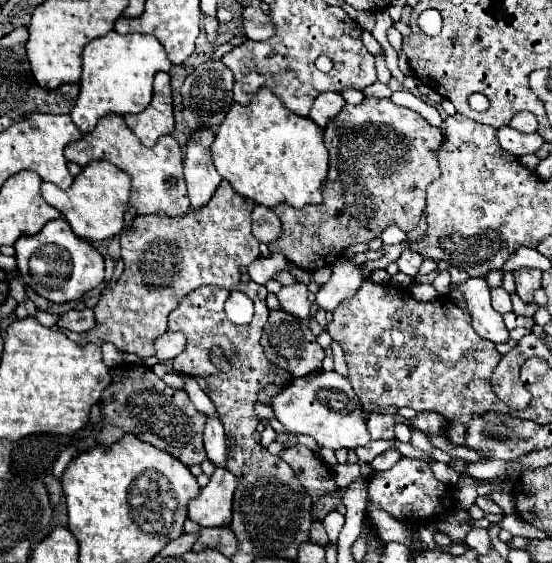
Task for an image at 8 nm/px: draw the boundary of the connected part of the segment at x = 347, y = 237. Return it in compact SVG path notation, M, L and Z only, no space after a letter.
M367 97L361 105L345 105L343 111L325 127L325 147L329 151L329 175L327 175L327 181L325 181L325 195L323 195L323 205L307 205L303 209L291 209L289 205L277 205L273 207L273 211L277 213L277 217L281 219L281 235L275 243L269 243L269 251L271 253L281 253L289 263L293 263L295 267L299 269L305 269L305 271L315 271L319 267L327 267L331 265L335 259L339 259L345 251L345 247L349 245L355 245L355 243L369 243L371 239L379 237L381 231L385 231L389 225L397 225L401 227L403 231L411 231L417 227L423 211L425 211L425 189L435 181L439 179L439 161L435 159L435 151L441 147L443 143L443 133L439 127L431 127L419 113L411 111L411 109L405 109L405 107L399 107L395 103L391 103L391 99L377 99L377 97Z

